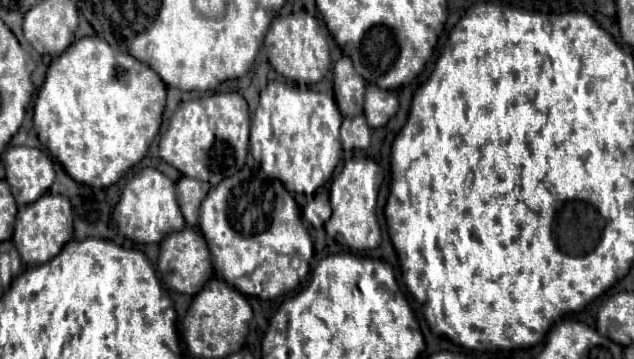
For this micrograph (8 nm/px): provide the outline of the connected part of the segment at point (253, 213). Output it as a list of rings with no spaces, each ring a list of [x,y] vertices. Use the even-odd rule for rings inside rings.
[[[244,167],[238,171],[238,175],[232,175],[230,179],[224,179],[220,185],[216,185],[200,207],[200,231],[210,247],[214,272],[216,276],[224,279],[234,289],[242,291],[244,295],[260,297],[260,299],[276,299],[292,289],[298,287],[300,279],[310,269],[310,257],[312,257],[312,241],[302,225],[300,209],[294,201],[294,197],[284,189],[284,185],[276,179],[270,179],[262,171],[254,171]]]

